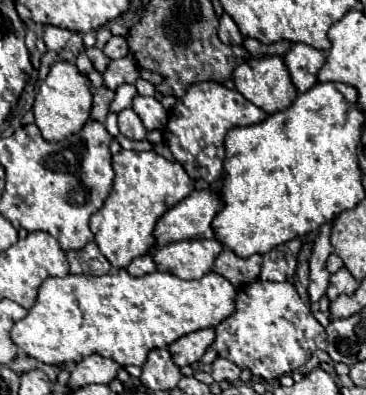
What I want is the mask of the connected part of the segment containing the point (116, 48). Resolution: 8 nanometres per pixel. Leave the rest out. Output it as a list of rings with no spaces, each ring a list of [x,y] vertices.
[[[112,37],[106,47],[104,47],[104,53],[110,57],[110,59],[120,59],[120,57],[126,57],[130,53],[130,47],[126,43],[124,37]]]

